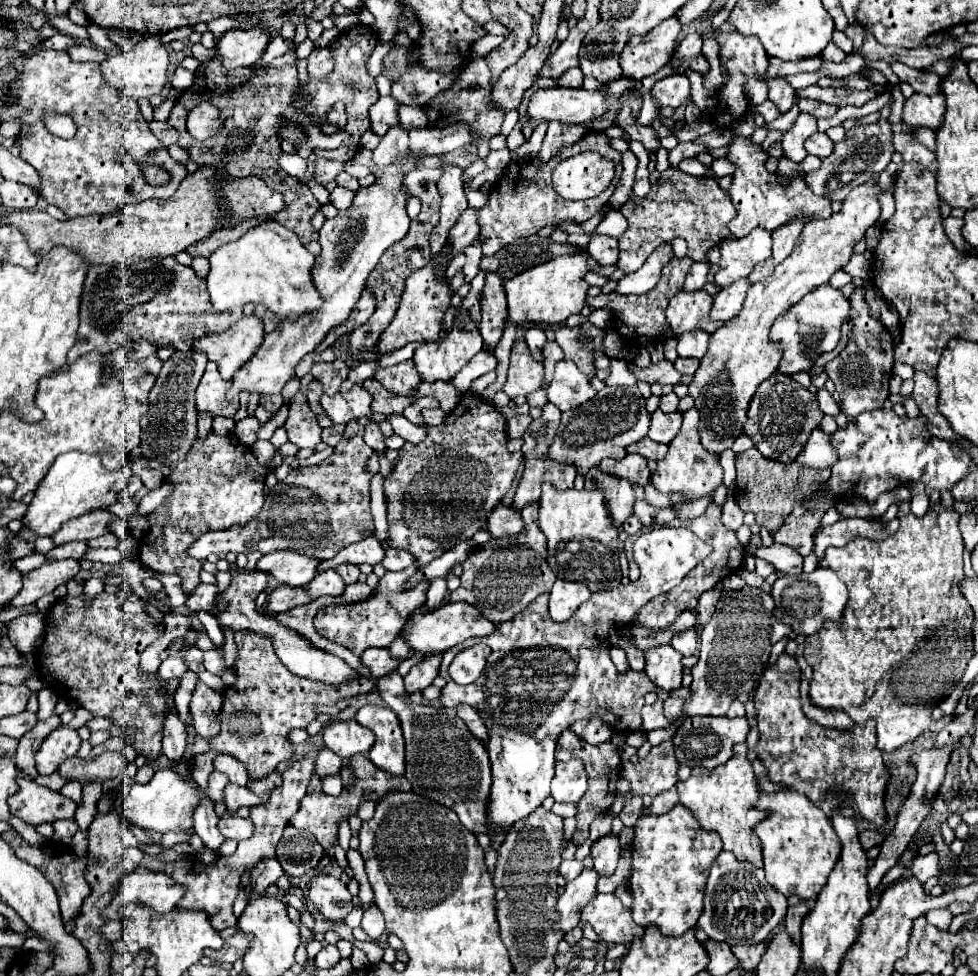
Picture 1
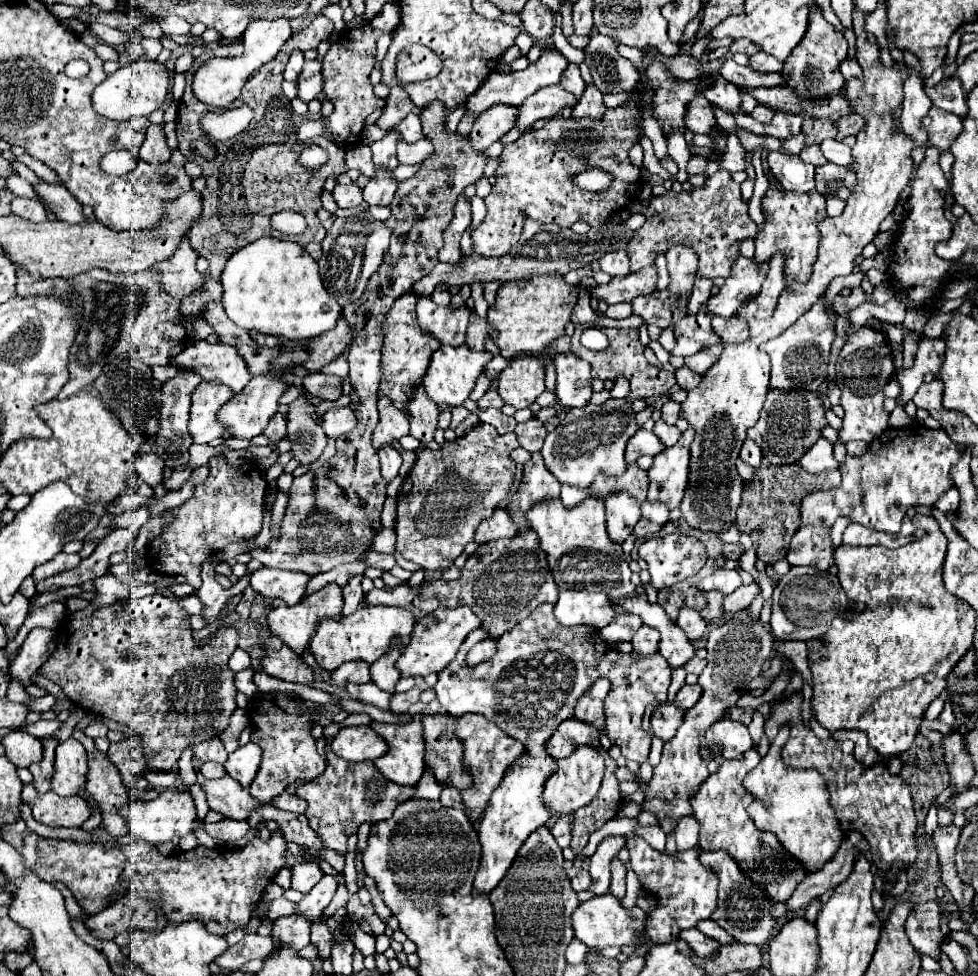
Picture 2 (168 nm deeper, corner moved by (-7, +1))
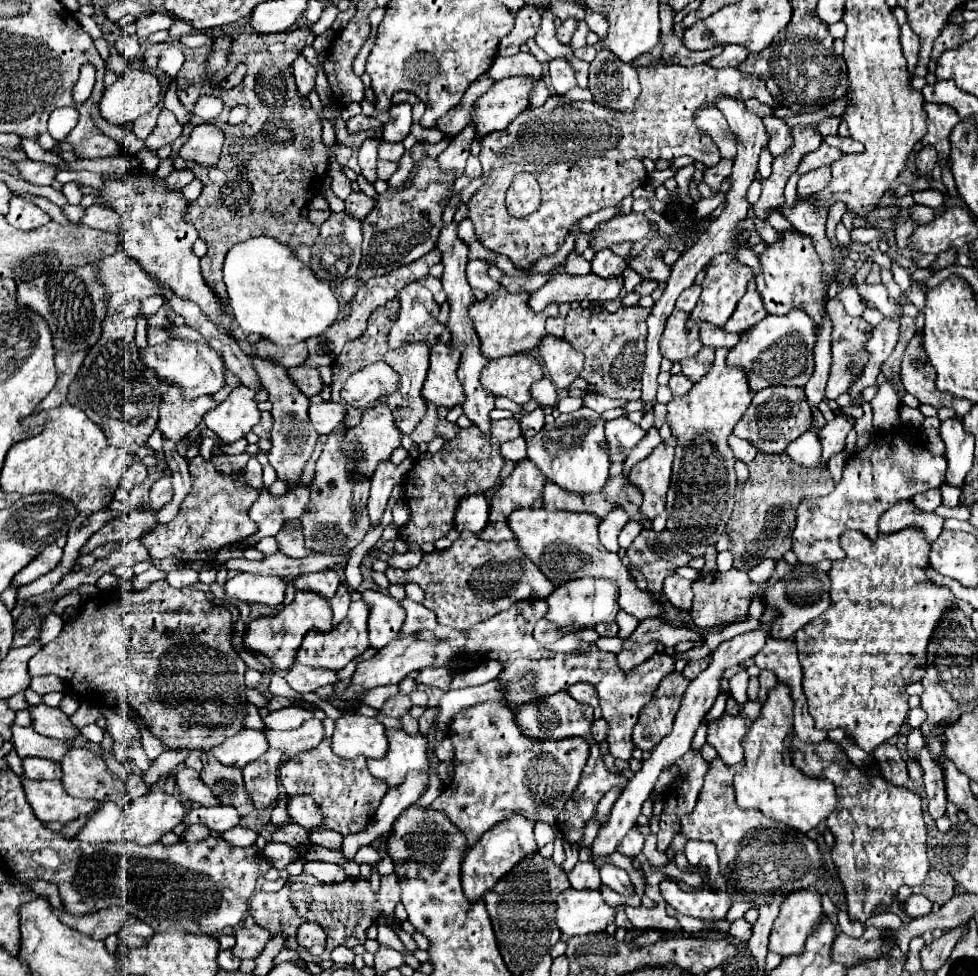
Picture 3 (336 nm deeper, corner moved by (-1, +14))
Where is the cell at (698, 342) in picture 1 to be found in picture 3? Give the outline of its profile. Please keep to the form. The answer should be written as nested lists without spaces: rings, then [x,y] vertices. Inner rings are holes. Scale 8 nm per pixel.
[[[702,348],[696,356],[680,362],[682,374],[684,374],[688,380],[698,382],[706,372],[710,372],[712,362],[714,362],[714,348]]]

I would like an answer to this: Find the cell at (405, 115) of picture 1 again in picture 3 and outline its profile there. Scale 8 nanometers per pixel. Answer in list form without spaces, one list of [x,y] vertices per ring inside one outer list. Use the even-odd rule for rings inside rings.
[[[394,104],[390,110],[390,120],[384,126],[382,140],[386,142],[402,142],[412,128],[412,108],[410,104]]]

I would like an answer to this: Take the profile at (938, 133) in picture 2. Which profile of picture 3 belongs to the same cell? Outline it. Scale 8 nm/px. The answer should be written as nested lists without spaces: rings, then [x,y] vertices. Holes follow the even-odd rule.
[[[924,104],[928,114],[928,132],[922,138],[924,146],[932,146],[938,152],[938,158],[950,156],[950,132],[960,122],[958,114],[950,106],[942,104]]]

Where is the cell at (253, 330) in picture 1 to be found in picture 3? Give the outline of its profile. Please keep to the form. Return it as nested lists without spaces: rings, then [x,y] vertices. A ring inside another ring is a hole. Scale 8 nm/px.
[[[170,338],[164,344],[140,348],[140,354],[142,354],[142,364],[154,372],[156,380],[160,384],[180,386],[182,398],[186,400],[206,394],[216,394],[224,386],[224,360],[206,344],[182,338]]]

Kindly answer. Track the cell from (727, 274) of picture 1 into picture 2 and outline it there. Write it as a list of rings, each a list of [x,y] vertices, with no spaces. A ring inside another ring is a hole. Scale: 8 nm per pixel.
[[[738,257],[732,263],[732,273],[726,283],[720,287],[718,295],[712,295],[706,303],[708,313],[720,317],[732,317],[738,313],[738,307],[744,303],[746,297],[760,293],[760,287],[768,275],[768,263],[756,263],[756,259]]]

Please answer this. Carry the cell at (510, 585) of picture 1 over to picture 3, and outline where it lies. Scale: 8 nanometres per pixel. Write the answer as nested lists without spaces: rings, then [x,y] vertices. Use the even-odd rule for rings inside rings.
[[[460,532],[458,540],[452,542],[446,550],[436,550],[432,554],[424,554],[422,562],[412,570],[400,570],[400,568],[388,568],[386,576],[392,584],[418,584],[426,598],[424,606],[430,608],[436,614],[438,624],[454,626],[454,628],[470,628],[470,624],[488,620],[490,616],[498,614],[500,610],[506,610],[506,606],[512,606],[514,602],[528,600],[528,598],[542,598],[546,600],[550,592],[554,592],[554,584],[546,580],[546,576],[520,552],[516,540],[508,542],[486,542],[480,540],[474,532]]]

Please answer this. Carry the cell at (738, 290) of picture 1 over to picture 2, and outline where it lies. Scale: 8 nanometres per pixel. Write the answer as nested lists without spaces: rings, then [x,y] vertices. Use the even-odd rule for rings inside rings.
[[[712,317],[712,327],[714,331],[722,337],[722,345],[728,343],[742,343],[748,339],[748,321],[736,317],[730,317],[728,321],[724,321],[724,317]]]

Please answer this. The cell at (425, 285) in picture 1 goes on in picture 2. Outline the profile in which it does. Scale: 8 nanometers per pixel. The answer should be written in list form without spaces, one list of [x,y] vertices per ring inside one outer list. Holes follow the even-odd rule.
[[[404,293],[404,297],[398,297],[392,311],[388,313],[386,321],[382,323],[384,333],[384,345],[382,345],[382,381],[380,381],[380,393],[388,395],[394,405],[402,411],[406,411],[406,401],[410,399],[412,387],[422,381],[422,375],[428,367],[430,355],[440,347],[436,337],[432,333],[424,333],[416,325],[416,301],[420,299],[418,293]]]

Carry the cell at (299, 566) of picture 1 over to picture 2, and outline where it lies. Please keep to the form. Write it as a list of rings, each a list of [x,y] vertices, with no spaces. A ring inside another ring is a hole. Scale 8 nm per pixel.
[[[260,567],[258,571],[252,573],[250,585],[256,593],[262,593],[268,599],[282,597],[286,605],[296,605],[304,597],[308,581],[310,581],[308,573]]]

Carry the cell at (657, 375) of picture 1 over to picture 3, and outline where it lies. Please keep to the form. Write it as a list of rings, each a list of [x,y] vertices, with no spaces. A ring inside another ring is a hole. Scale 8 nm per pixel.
[[[622,306],[616,312],[578,308],[570,310],[566,316],[564,340],[572,348],[580,350],[586,360],[582,368],[582,378],[596,388],[600,396],[618,400],[638,400],[640,398],[640,376],[644,364],[644,342],[646,342],[646,318],[650,310],[640,306]]]

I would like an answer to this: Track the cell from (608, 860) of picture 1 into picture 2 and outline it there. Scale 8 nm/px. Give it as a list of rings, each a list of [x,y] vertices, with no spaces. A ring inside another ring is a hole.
[[[618,859],[612,861],[612,883],[610,883],[610,893],[616,895],[618,899],[624,897],[626,893],[626,867]]]

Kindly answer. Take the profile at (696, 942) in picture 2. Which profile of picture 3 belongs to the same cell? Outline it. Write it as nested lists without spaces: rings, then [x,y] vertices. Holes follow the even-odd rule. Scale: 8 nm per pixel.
[[[662,904],[656,906],[656,908],[624,906],[624,912],[626,912],[630,924],[636,930],[648,930],[648,928],[662,928],[662,930],[668,930],[668,932],[680,932],[682,930],[678,920],[668,916],[668,912]]]

